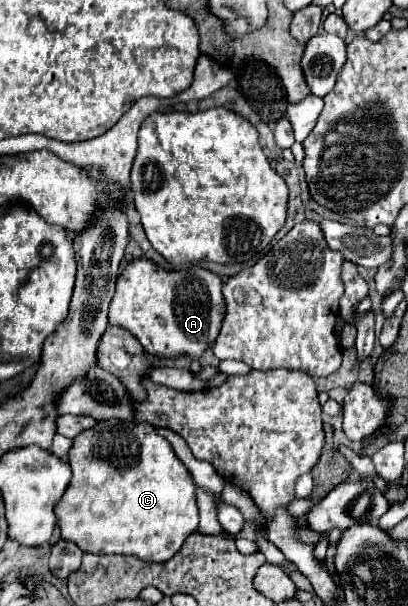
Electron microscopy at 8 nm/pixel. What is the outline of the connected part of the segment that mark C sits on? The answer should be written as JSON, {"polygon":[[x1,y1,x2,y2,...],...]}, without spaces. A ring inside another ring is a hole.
{"polygon":[[101,420,97,428,81,432,73,440,69,452,69,466,73,478,57,502,57,518,61,536,75,542,83,552,91,554,119,554,119,556,137,556,139,560,165,562,171,560,185,536,197,530,199,508,195,502,195,484,181,460,177,460,169,442,155,434,155,428,149,422,125,424,121,420]]}

